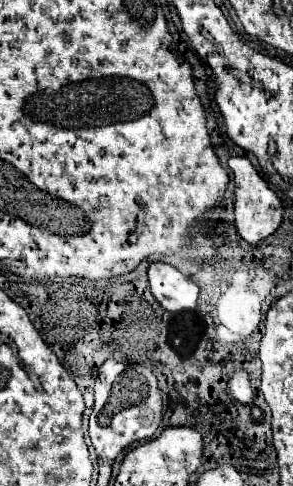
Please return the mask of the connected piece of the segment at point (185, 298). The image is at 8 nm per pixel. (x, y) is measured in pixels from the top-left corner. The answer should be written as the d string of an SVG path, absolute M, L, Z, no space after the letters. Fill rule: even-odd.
M151 263L149 265L149 285L157 303L165 311L185 311L195 309L199 299L199 287L183 277L169 263Z

